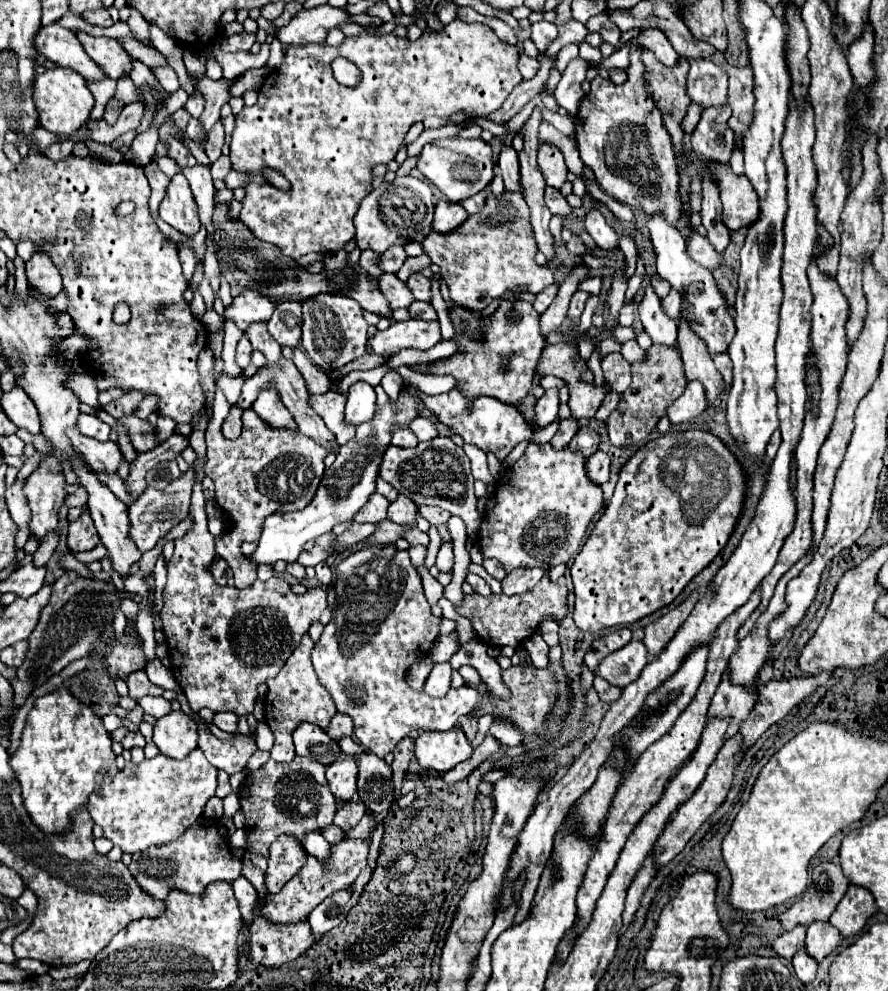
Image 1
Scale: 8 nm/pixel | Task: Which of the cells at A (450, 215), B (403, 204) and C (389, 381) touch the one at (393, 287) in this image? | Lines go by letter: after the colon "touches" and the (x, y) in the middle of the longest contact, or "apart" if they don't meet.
A: apart
B: apart
C: apart

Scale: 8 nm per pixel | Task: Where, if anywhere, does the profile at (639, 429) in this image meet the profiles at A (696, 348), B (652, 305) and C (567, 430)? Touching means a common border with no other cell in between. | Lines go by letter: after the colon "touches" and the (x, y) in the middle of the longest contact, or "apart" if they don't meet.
A: touches (681, 362)
B: touches (664, 344)
C: apart

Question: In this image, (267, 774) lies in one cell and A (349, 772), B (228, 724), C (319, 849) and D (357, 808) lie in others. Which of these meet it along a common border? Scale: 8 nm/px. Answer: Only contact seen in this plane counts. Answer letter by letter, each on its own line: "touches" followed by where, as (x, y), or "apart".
A: touches (328, 786)
B: apart
C: touches (310, 832)
D: touches (335, 812)

